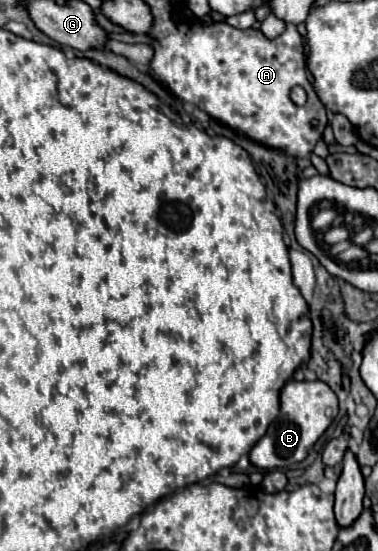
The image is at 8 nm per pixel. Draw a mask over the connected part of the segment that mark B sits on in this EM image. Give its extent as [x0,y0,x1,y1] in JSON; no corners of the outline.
[250,380,338,470]

